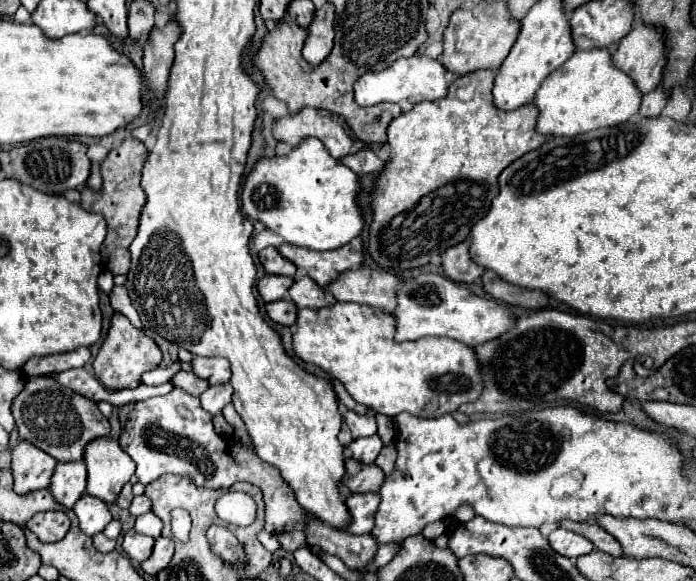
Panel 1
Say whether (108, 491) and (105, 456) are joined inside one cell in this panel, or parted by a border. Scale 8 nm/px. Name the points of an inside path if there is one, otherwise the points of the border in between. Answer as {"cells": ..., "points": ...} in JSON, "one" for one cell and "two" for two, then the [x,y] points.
{"cells":"one","points":[[105,474]]}

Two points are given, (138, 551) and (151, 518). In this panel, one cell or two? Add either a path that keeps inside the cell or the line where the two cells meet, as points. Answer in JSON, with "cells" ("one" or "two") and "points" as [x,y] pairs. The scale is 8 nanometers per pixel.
{"cells":"two","points":[[134,528],[135,531],[137,531],[137,533],[140,533],[141,535],[148,535],[149,537],[152,537],[156,540]]}

